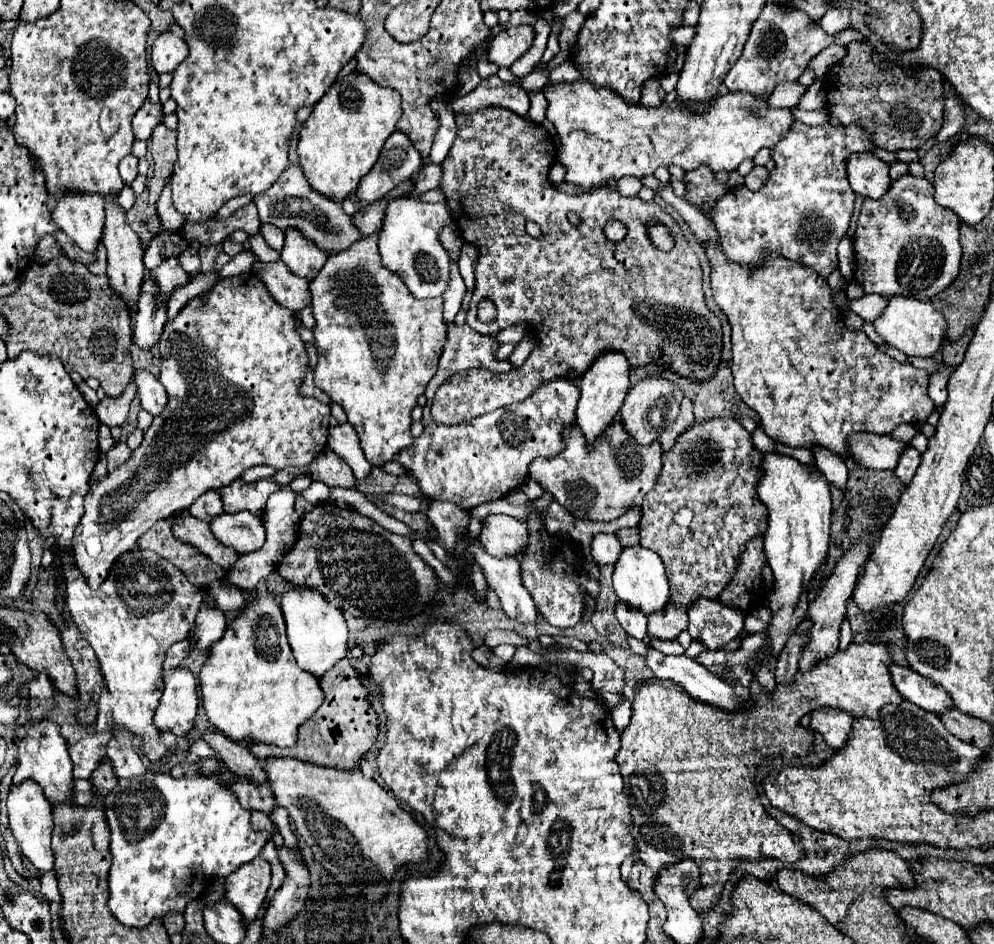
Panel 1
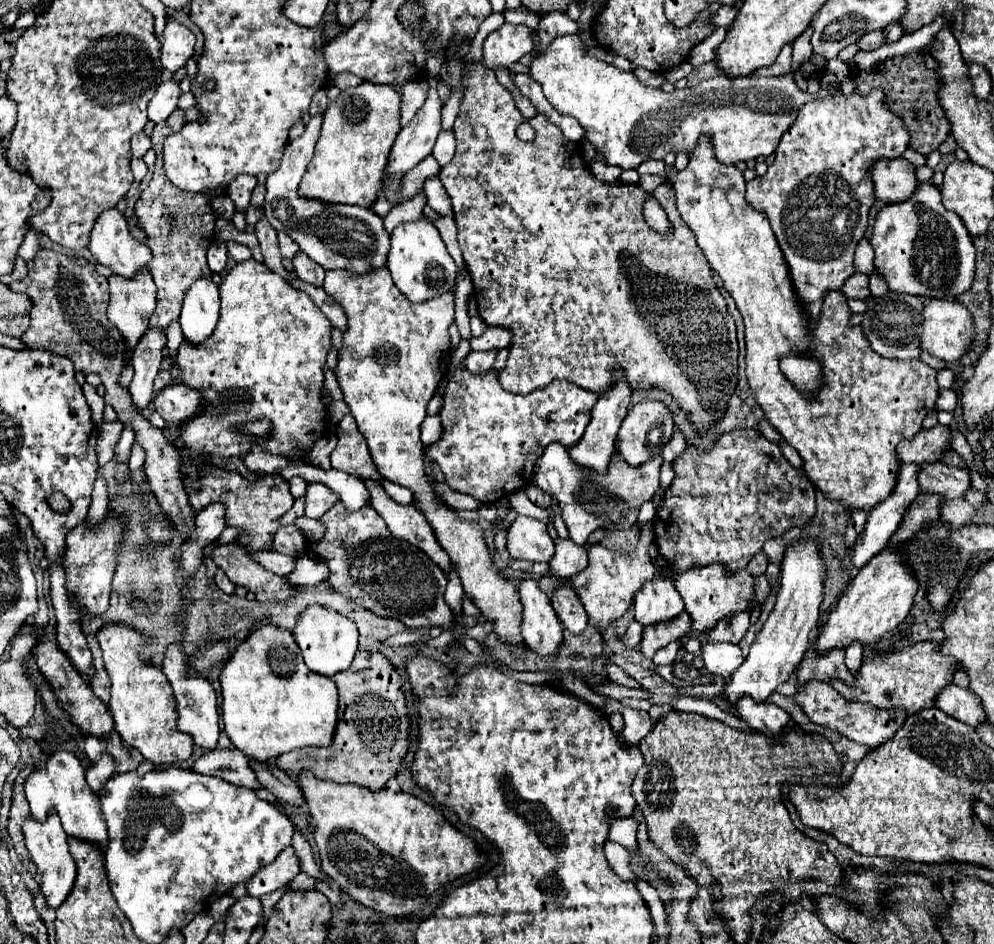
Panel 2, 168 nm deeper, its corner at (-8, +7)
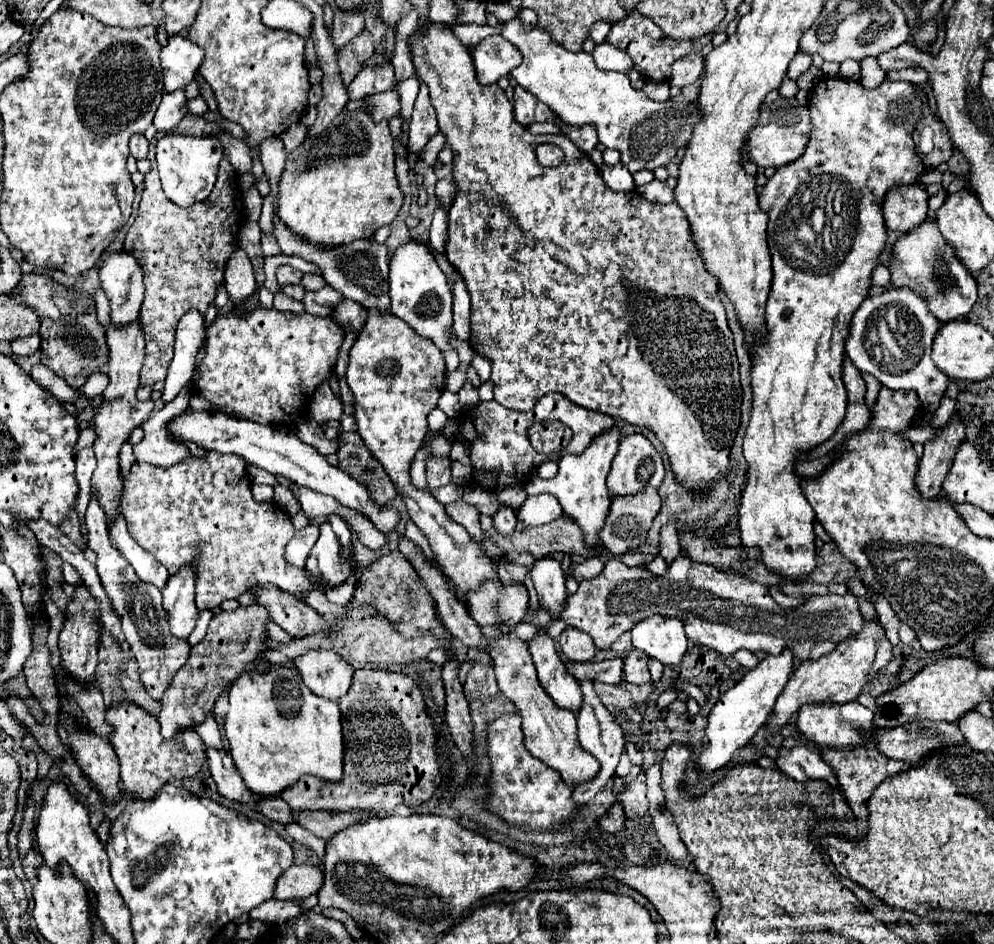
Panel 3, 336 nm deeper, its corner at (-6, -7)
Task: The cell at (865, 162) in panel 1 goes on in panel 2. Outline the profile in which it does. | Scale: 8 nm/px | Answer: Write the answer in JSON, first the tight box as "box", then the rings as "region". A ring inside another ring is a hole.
{"box":[871,158,919,204],"region":[[[905,158],[879,160],[871,172],[875,184],[875,196],[883,204],[905,202],[911,196],[919,182],[915,176],[915,166]]]}

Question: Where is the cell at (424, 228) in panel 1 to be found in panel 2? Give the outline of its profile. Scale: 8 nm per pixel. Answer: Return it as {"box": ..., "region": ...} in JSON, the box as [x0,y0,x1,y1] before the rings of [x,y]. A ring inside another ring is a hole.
{"box":[387,218,457,302],"region":[[[427,218],[401,224],[391,232],[391,250],[387,268],[393,276],[395,286],[407,296],[409,302],[427,302],[431,298],[437,298],[453,290],[457,278],[457,266],[449,256],[437,228]]]}

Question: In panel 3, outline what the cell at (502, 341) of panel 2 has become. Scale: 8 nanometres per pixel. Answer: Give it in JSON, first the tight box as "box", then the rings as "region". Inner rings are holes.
{"box":[473,354,491,382],"region":[[[475,354],[475,356],[473,356],[473,368],[475,368],[475,372],[479,374],[481,382],[489,380],[489,376],[491,376],[491,360],[489,360],[489,358],[485,358],[485,356],[481,356],[481,354]]]}

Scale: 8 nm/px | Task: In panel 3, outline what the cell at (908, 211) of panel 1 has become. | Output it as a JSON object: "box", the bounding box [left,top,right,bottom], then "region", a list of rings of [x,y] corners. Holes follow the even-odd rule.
{"box":[887,216,977,322],"region":[[[927,216],[917,228],[909,230],[895,242],[887,268],[891,272],[891,288],[913,290],[919,298],[927,302],[929,310],[937,316],[939,322],[965,318],[977,300],[975,278],[967,272],[965,266],[961,266],[955,250],[943,238],[937,228],[937,220],[931,216]]]}

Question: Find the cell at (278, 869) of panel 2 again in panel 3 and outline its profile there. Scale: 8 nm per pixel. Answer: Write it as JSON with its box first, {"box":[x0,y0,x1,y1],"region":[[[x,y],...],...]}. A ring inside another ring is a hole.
{"box":[273,864,323,900],"region":[[[293,864],[287,868],[275,884],[273,898],[287,900],[287,898],[301,898],[305,900],[313,892],[317,892],[323,884],[323,874],[317,866],[297,866]]]}

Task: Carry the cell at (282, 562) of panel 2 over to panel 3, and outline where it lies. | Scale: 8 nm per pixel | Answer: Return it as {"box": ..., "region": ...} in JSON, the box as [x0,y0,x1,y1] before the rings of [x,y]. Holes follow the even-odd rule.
{"box":[305,590,343,614],"region":[[[311,590],[311,594],[307,594],[305,596],[305,602],[313,608],[313,610],[317,610],[319,614],[327,614],[327,612],[331,612],[331,614],[343,614],[343,606],[335,606],[335,604],[331,604],[325,596],[323,596],[323,592],[319,592],[319,590]]]}

